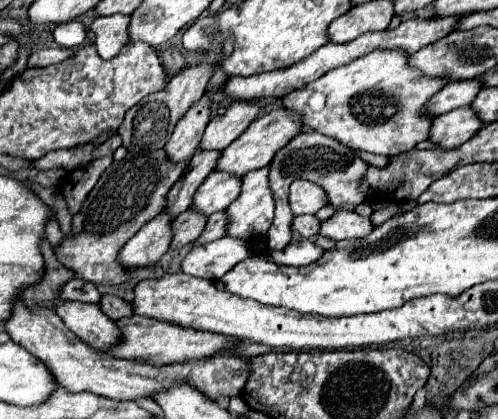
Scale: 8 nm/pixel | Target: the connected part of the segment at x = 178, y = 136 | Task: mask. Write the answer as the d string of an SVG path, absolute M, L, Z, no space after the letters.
M202 96L202 100L198 100L198 104L194 104L194 108L190 108L176 124L170 140L164 146L168 160L188 162L194 156L200 142L200 132L204 132L204 124L208 124L208 100L210 96Z

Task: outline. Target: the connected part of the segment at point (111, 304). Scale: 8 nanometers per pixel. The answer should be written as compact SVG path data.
M104 294L98 302L100 310L110 318L110 320L120 320L124 316L132 316L132 308L128 308L128 302L124 302L122 298L118 296L110 296L110 294Z

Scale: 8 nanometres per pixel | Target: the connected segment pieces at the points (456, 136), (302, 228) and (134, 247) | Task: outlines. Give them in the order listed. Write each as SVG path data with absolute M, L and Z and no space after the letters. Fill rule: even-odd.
M464 106L436 116L430 124L428 140L442 150L452 150L468 142L480 128L482 128L480 118L472 114L472 108Z
M300 214L300 216L294 216L294 220L292 220L292 230L302 234L304 238L318 234L318 228L320 228L320 220L316 216L310 216L310 214L306 214L306 216Z
M166 214L156 216L148 224L144 224L120 250L120 266L124 270L134 268L152 268L170 246L172 230L170 230L172 218Z

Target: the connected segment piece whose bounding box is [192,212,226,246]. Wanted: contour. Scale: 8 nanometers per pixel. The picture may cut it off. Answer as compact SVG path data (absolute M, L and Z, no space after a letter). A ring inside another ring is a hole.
M216 212L212 216L208 216L208 222L204 226L204 232L198 236L198 240L192 244L192 246L202 246L206 242L212 242L216 238L222 238L224 236L224 212Z

